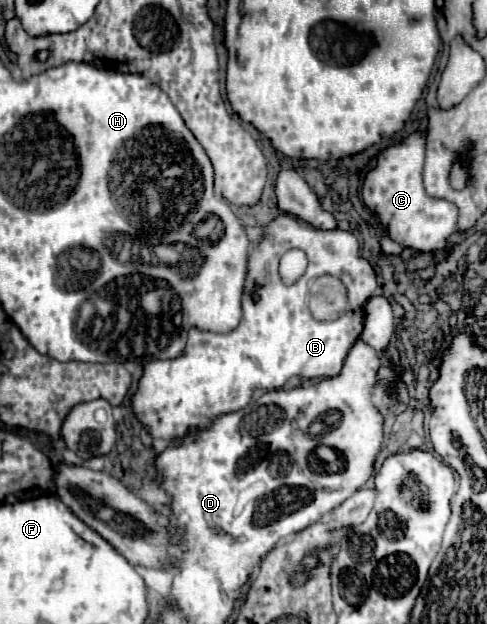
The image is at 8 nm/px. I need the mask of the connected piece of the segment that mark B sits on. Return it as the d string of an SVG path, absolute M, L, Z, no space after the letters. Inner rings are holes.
M289 214L277 216L271 224L263 228L263 232L265 234L261 238L261 244L249 258L249 276L246 276L246 288L244 288L241 301L242 308L245 310L241 324L227 334L213 334L213 332L203 332L203 330L193 328L189 332L189 340L187 340L187 348L183 356L175 360L153 360L145 366L145 374L139 382L139 390L133 396L133 410L143 422L143 426L151 432L153 438L173 442L191 432L205 430L211 426L211 418L245 408L251 402L253 390L257 388L277 390L293 376L307 378L307 380L337 376L341 372L345 356L349 354L353 344L359 340L359 334L363 330L363 320L365 320L365 304L373 296L377 288L377 280L375 280L375 274L373 274L375 270L371 268L369 260L365 260L359 254L357 238L345 230L323 232L313 226L305 226L299 220L295 220L295 216L289 216ZM291 248L303 250L309 258L309 266L297 284L285 286L281 278L277 276L277 266L279 266L281 256ZM321 274L331 274L331 276L341 278L349 292L349 312L343 318L337 318L333 322L313 320L307 306L307 296L305 296L307 278L315 278Z

